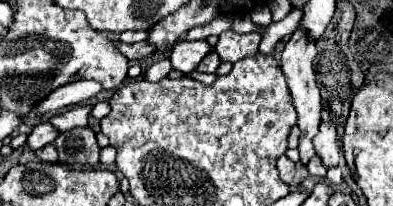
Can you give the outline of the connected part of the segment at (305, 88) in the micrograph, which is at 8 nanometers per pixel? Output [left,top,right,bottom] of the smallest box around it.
[281,29,321,165]

